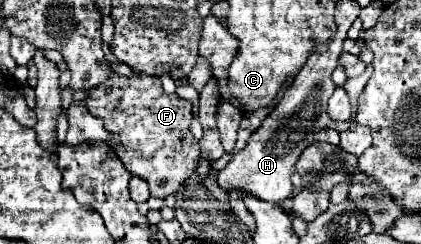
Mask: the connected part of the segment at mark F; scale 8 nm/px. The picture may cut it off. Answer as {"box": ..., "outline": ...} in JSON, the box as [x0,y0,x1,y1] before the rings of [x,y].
{"box":[85,74,201,198],"outline":[[[111,74],[111,80],[89,90],[85,104],[93,116],[103,120],[107,132],[117,134],[117,158],[133,176],[149,184],[151,196],[167,198],[175,194],[195,172],[201,148],[189,132],[191,104],[177,94],[165,94],[157,76]]]}

